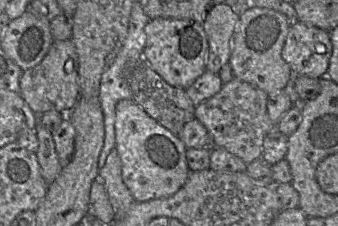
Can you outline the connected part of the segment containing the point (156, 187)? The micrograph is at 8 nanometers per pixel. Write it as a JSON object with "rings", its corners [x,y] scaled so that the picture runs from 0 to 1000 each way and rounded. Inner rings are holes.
{"rings":[[[361,438],[346,451],[337,562],[337,655],[355,695],[361,792],[396,889],[426,894],[497,872],[544,814],[562,757],[547,695],[550,650],[521,593],[476,558],[391,438]]]}

